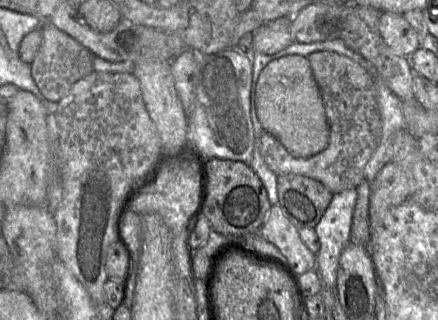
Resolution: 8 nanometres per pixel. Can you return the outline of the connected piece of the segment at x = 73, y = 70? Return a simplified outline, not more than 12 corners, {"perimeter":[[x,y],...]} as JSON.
{"perimeter":[[50,23],[31,74],[59,103],[94,71],[94,55]]}

